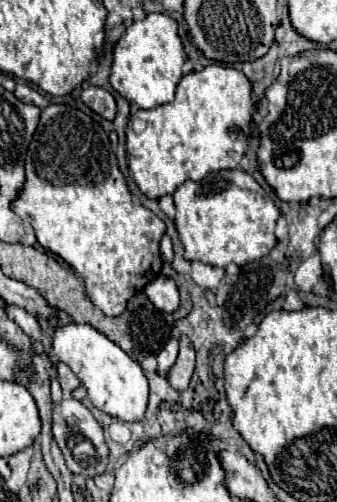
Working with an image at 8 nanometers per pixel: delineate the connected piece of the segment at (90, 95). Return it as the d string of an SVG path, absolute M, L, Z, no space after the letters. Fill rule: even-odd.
M86 85L82 89L82 101L98 115L102 115L104 119L114 119L116 115L116 101L112 97L110 91L96 87L96 85Z

